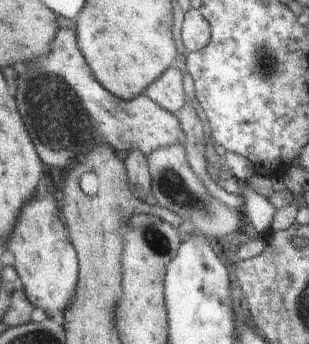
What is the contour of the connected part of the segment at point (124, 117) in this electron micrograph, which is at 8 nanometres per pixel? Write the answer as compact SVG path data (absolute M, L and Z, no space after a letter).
M75 26L61 28L55 40L57 48L53 48L49 56L45 55L45 60L29 62L31 70L27 70L23 78L19 78L19 94L17 94L19 108L21 114L25 116L29 132L33 132L33 140L37 140L37 148L45 164L61 166L61 168L67 166L73 158L79 156L79 138L81 138L83 152L85 148L91 150L91 146L95 147L97 142L101 142L117 152L139 149L146 157L160 148L171 147L177 143L183 144L184 136L176 114L170 113L145 93L136 96L135 99L121 100L109 92L100 81L91 78L94 74L89 70L89 62L79 48L77 40L79 36Z

